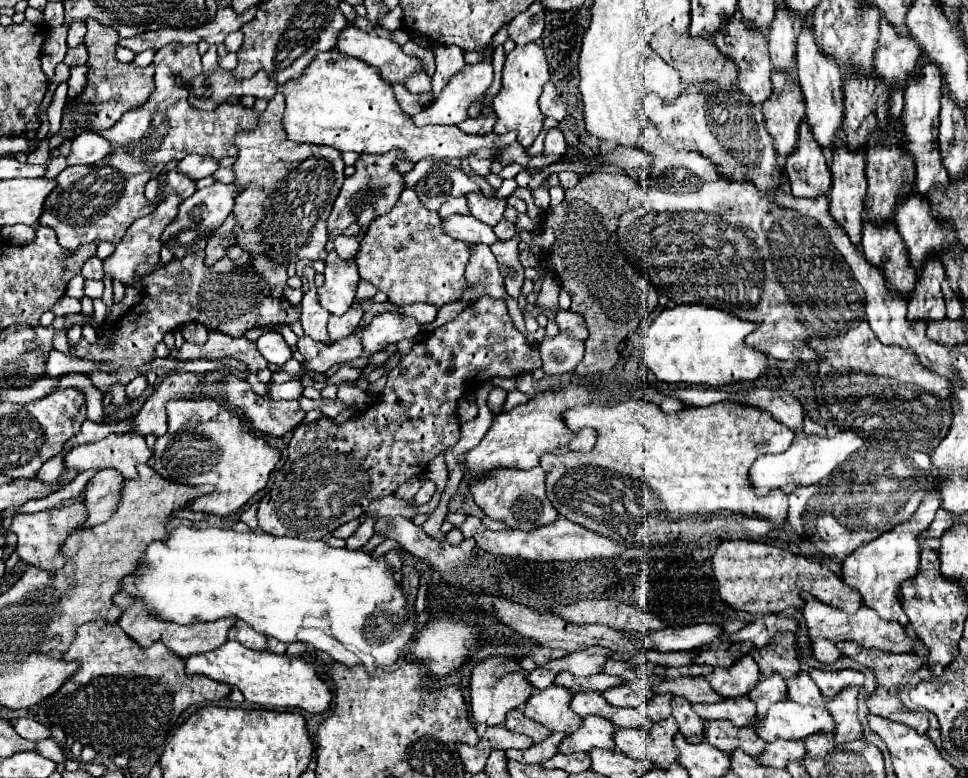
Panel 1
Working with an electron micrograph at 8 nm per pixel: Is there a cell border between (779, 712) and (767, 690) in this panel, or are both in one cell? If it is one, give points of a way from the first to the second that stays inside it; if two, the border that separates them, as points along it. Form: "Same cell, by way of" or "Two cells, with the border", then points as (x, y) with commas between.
Two cells, with the border (757, 718), (761, 721), (765, 720), (767, 714), (769, 713), (769, 708), (774, 703), (785, 701), (788, 698)

